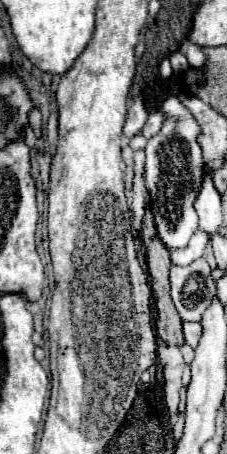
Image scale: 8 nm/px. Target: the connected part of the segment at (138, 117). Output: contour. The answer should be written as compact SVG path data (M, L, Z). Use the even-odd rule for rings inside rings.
M135 98L129 112L127 112L127 122L125 122L125 128L123 128L123 134L127 138L133 138L135 134L139 134L145 126L145 120L147 120L149 112L145 108L145 102L143 98Z

